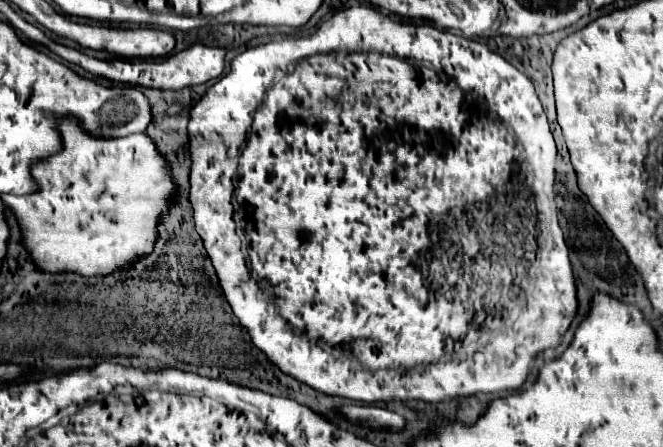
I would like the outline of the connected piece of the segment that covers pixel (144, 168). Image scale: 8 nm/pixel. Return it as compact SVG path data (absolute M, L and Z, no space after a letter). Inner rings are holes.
M74 115L58 119L58 133L62 149L30 167L36 191L24 197L2 195L2 201L16 215L22 247L28 251L36 269L44 273L78 273L88 279L134 267L144 255L154 251L158 225L164 213L176 203L178 185L172 181L168 159L158 151L156 141L148 133L104 139L84 129L82 121Z

